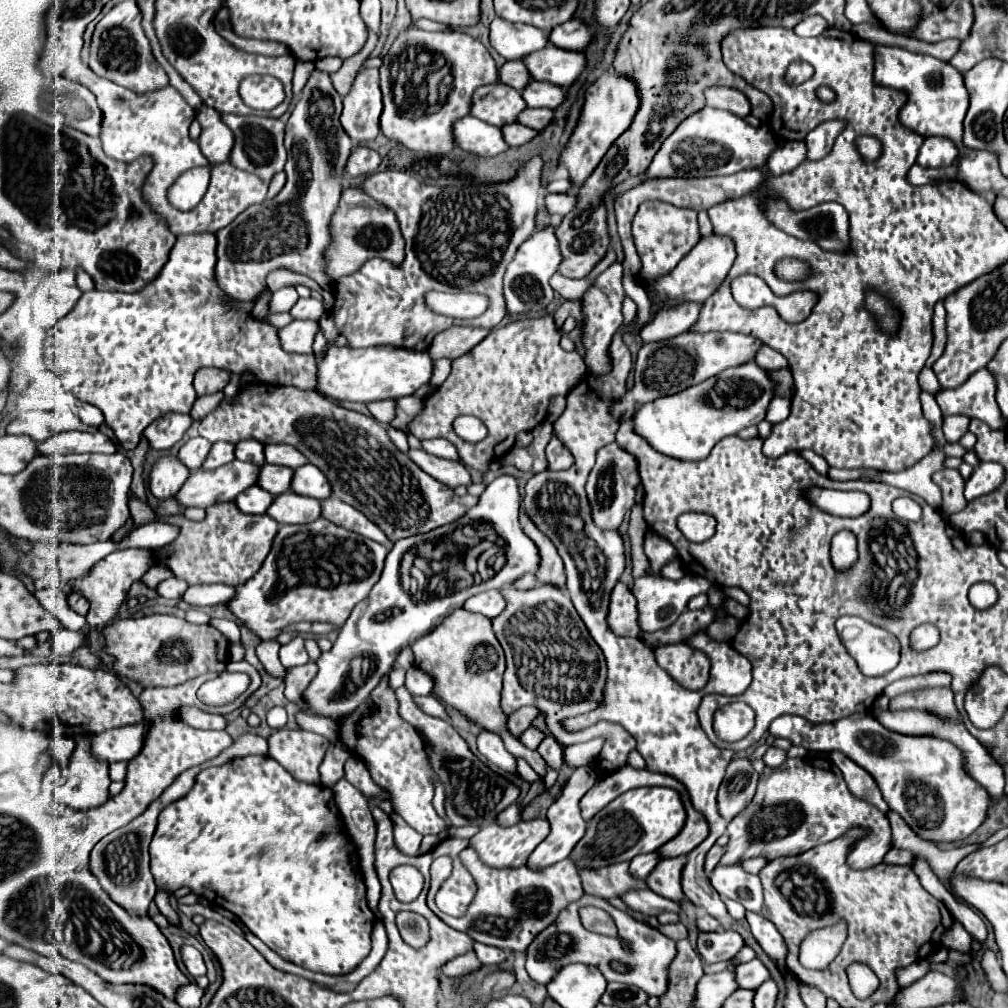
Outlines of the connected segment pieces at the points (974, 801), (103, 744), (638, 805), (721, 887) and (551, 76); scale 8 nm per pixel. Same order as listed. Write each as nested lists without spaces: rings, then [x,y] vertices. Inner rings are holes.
[[[781,715],[769,727],[769,735],[789,739],[797,747],[805,747],[809,751],[841,751],[859,767],[869,771],[877,781],[883,799],[887,801],[889,809],[899,813],[901,819],[917,833],[917,837],[931,841],[931,843],[949,843],[969,837],[985,819],[989,809],[989,795],[987,791],[977,785],[961,767],[961,751],[953,747],[949,741],[935,739],[935,737],[905,737],[893,731],[887,731],[875,717],[871,715],[851,715],[833,723],[813,725],[797,715]]]
[[[145,721],[139,725],[129,725],[129,727],[119,727],[119,729],[109,729],[105,733],[93,735],[89,739],[89,749],[93,757],[99,761],[105,761],[107,765],[119,763],[119,761],[129,761],[133,759],[145,741]]]
[[[641,787],[631,789],[619,795],[603,811],[599,811],[589,827],[585,837],[575,845],[569,859],[577,869],[597,871],[621,861],[631,861],[635,855],[657,851],[663,843],[673,839],[685,823],[685,809],[679,799],[679,793],[669,787]],[[607,819],[607,821],[605,821]],[[611,833],[613,841],[605,841],[605,835]]]
[[[717,865],[711,873],[711,885],[721,897],[739,901],[747,911],[759,913],[763,905],[763,887],[757,875],[741,869],[741,865]]]
[[[549,43],[545,49],[525,57],[525,67],[529,69],[531,79],[569,87],[583,71],[585,55],[579,51],[559,49]]]

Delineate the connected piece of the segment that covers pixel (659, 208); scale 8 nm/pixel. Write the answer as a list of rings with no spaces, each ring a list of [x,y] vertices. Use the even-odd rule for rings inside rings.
[[[645,201],[641,203],[637,215],[633,217],[633,239],[643,263],[639,281],[643,287],[649,287],[655,277],[669,273],[687,255],[687,251],[691,251],[697,245],[699,239],[697,213],[661,201]]]

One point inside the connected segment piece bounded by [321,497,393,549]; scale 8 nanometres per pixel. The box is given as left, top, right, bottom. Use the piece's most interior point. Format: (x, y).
(333, 509)

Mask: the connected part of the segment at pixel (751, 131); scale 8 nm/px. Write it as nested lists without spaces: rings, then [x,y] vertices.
[[[705,107],[697,113],[689,115],[681,125],[665,139],[657,155],[653,157],[647,177],[713,177],[713,175],[733,175],[743,169],[753,169],[757,165],[765,165],[767,157],[773,149],[777,149],[783,141],[773,135],[767,125],[759,129],[745,123],[741,117]]]

